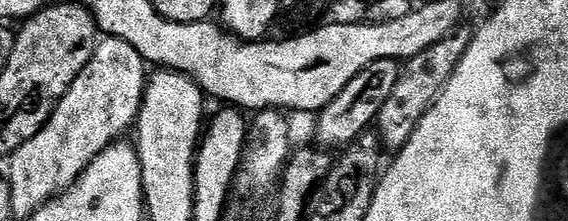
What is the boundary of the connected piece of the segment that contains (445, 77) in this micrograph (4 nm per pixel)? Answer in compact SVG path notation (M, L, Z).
M465 30L453 32L448 38L436 42L424 54L416 54L416 58L405 61L404 67L399 71L396 90L392 90L392 98L384 102L380 110L377 123L382 124L380 139L391 153L397 154L402 147L410 141L416 126L428 114L430 107L438 100L438 96L448 86L452 74L456 74L456 66L464 58L470 45L471 33Z

